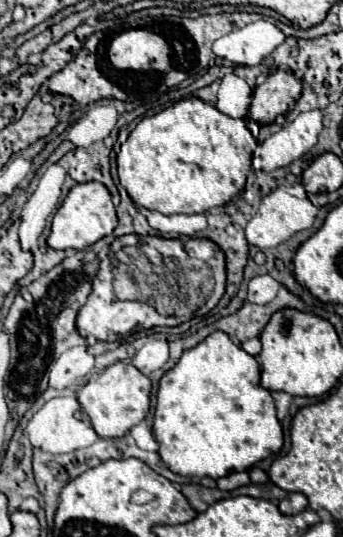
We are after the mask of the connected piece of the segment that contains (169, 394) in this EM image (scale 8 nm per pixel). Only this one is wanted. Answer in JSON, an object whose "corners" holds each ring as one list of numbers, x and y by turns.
{"corners":[[221,330,211,332,203,342,199,342,197,346,185,350,183,356,179,358,179,362,169,372,163,374,163,378,159,382,159,390,157,390,157,406,155,406,155,418,153,418,153,434,155,434,155,440,159,442,159,456,171,468,171,472,177,472,181,476,191,476,191,478,211,476,211,478,217,480,221,476,227,476,233,470,249,470,255,462,259,462,259,460,263,460,267,456,273,456,277,452,281,452,281,448,283,448,283,430,281,430,281,424,279,424,277,414,275,414,275,404,273,404,271,392,259,384,259,362,257,362,257,358,251,356,251,354,247,354,241,346,237,346]]}

